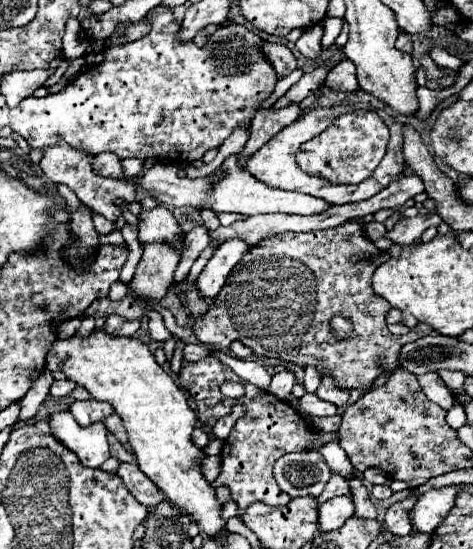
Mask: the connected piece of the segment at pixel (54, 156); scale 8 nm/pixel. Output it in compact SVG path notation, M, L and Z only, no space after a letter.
M56 144L44 150L44 158L40 162L42 172L56 184L64 184L68 186L82 204L90 206L96 214L102 214L106 220L116 222L122 216L122 210L114 204L116 198L124 198L128 202L134 202L136 192L134 192L134 184L126 182L126 180L108 180L102 176L94 176L92 174L92 156L86 156L84 152L72 150L68 144Z

